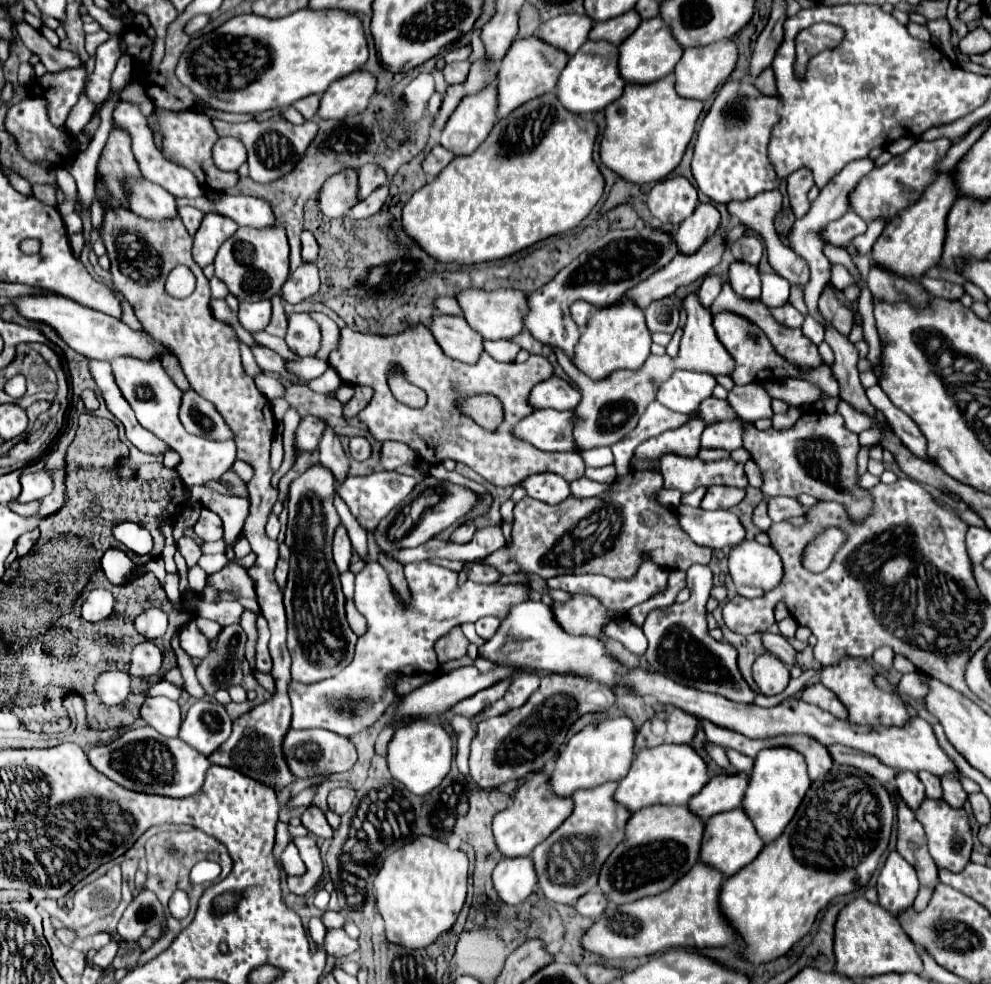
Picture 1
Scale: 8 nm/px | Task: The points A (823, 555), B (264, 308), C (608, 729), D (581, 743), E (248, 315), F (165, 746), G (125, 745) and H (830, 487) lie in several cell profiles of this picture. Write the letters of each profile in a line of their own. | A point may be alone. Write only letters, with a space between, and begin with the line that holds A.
A
B E
C D
F G
H

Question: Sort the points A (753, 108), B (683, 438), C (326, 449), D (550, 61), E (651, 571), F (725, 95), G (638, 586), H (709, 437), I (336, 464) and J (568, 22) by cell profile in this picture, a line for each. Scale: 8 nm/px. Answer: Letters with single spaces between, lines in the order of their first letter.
A F
B
C I
D
E G
H
J

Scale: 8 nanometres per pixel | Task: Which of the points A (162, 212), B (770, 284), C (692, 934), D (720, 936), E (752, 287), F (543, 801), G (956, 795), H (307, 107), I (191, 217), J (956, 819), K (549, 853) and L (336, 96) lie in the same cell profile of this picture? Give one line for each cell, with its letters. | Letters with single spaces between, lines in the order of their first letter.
A
B
C D
E
F
G
H
I
J
K
L

